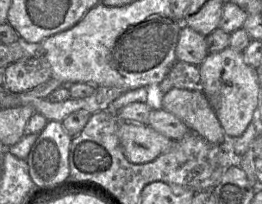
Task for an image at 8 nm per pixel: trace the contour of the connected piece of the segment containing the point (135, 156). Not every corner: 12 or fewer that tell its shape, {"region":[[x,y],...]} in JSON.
{"region":[[120,121],[118,138],[134,164],[151,162],[171,139],[135,122]]}

